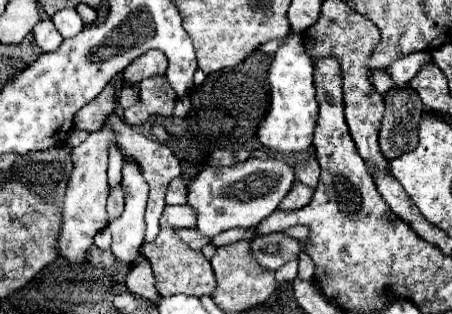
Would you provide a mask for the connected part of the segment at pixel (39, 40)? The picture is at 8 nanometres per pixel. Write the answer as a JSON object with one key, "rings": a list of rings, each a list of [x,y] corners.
{"rings":[[[50,18],[38,22],[38,24],[34,26],[32,34],[34,34],[34,42],[42,48],[42,52],[48,52],[48,50],[52,52],[52,50],[56,50],[56,48],[62,44],[62,40],[64,40],[64,38],[60,36],[60,32],[56,30],[56,26],[52,24]]]}

